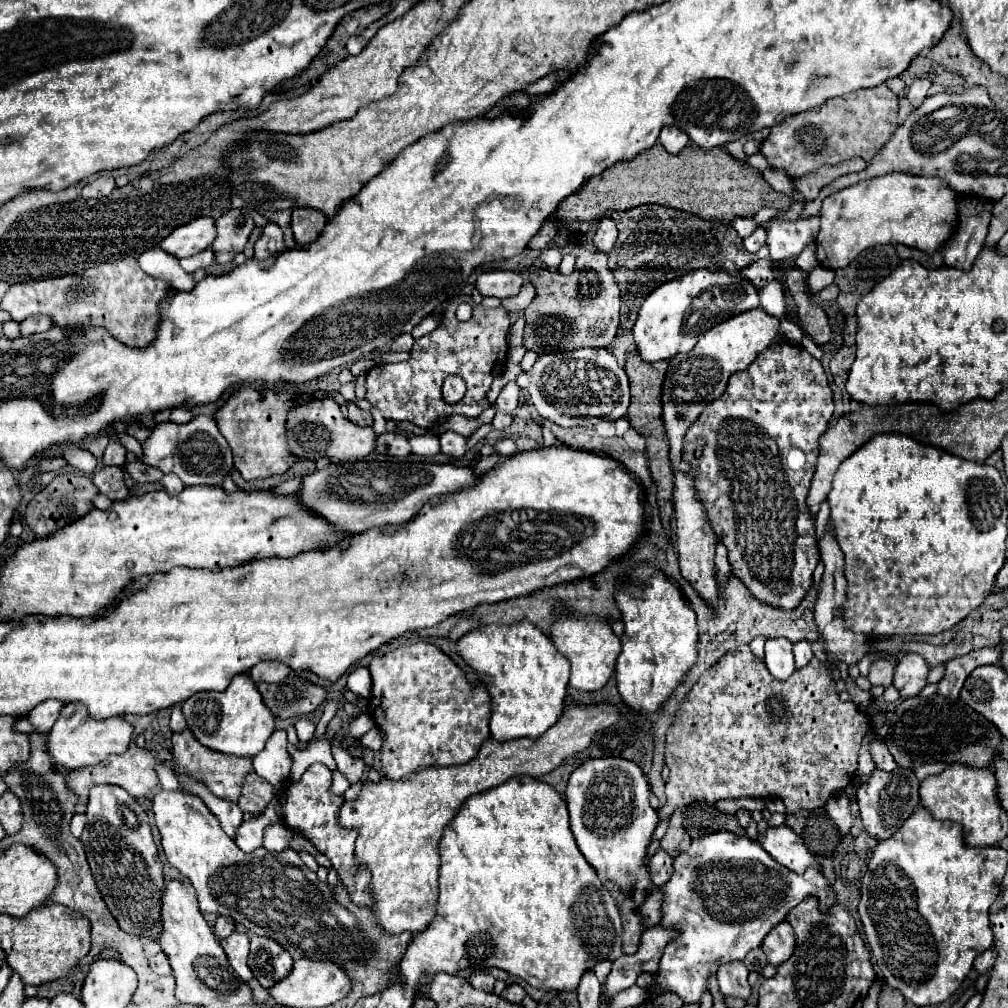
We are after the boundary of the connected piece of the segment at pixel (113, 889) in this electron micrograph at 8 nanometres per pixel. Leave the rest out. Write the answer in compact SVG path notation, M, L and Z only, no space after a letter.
M96 785L88 797L86 827L82 831L80 841L86 849L88 863L90 863L92 875L96 879L96 885L102 893L102 899L106 901L110 913L116 917L120 927L128 933L158 941L160 929L162 929L162 925L160 925L160 897L162 897L162 889L164 889L164 873L162 873L160 859L156 859L158 851L156 851L154 839L152 839L148 815L140 807L140 803L130 793L120 789L118 785Z

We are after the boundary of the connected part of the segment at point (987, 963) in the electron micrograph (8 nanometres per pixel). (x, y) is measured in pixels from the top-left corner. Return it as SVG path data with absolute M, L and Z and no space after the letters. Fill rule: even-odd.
M988 949L988 951L984 951L982 955L978 955L976 957L976 961L974 961L974 969L978 971L978 973L984 973L984 971L988 971L992 965L994 965L994 959L996 957L996 953L992 951L992 949Z

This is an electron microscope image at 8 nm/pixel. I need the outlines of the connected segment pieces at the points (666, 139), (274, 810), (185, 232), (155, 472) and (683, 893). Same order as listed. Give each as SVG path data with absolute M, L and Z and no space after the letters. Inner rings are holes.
M664 127L660 133L660 143L664 145L668 153L676 155L690 143L690 137L684 131L680 131L678 127Z
M276 791L274 799L270 801L270 805L266 807L266 811L250 821L244 821L236 833L236 845L250 853L252 849L260 849L264 843L264 829L268 829L268 825L272 825L272 821L280 821L280 805L284 803L284 793Z
M198 217L198 219L192 219L190 223L174 229L168 237L164 237L160 247L164 251L172 253L174 257L182 259L182 257L192 257L192 255L208 249L214 239L216 239L214 219Z
M134 459L130 463L124 465L124 469L130 473L130 477L138 483L152 483L152 481L158 481L164 473L160 469L152 469L150 465L144 465L142 461Z
M716 831L692 839L690 849L680 851L674 857L674 873L670 881L660 887L660 893L660 925L676 931L676 937L666 945L660 959L660 969L652 977L660 983L664 993L676 993L684 1005L700 1003L700 997L708 991L708 979L718 973L718 967L728 961L742 961L748 951L758 949L770 929L784 921L788 911L796 907L806 895L816 895L822 909L828 909L834 903L834 891L820 871L808 869L804 875L798 875L774 861L758 841L738 837L728 831Z

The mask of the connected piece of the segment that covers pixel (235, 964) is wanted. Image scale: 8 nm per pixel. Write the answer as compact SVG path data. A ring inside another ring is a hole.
M234 931L230 937L220 939L220 945L222 945L232 969L246 983L254 977L248 967L248 941L250 941L250 937L244 933L238 933L238 931Z

